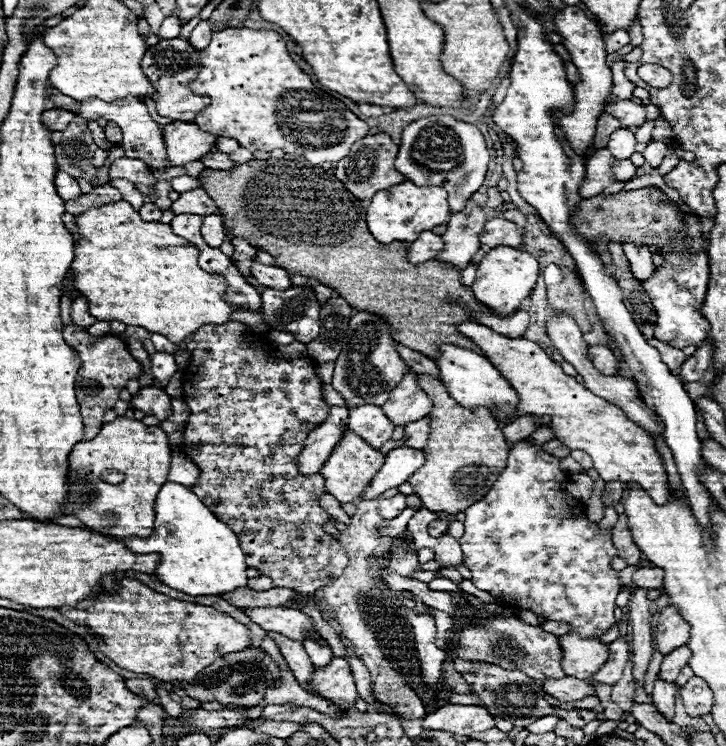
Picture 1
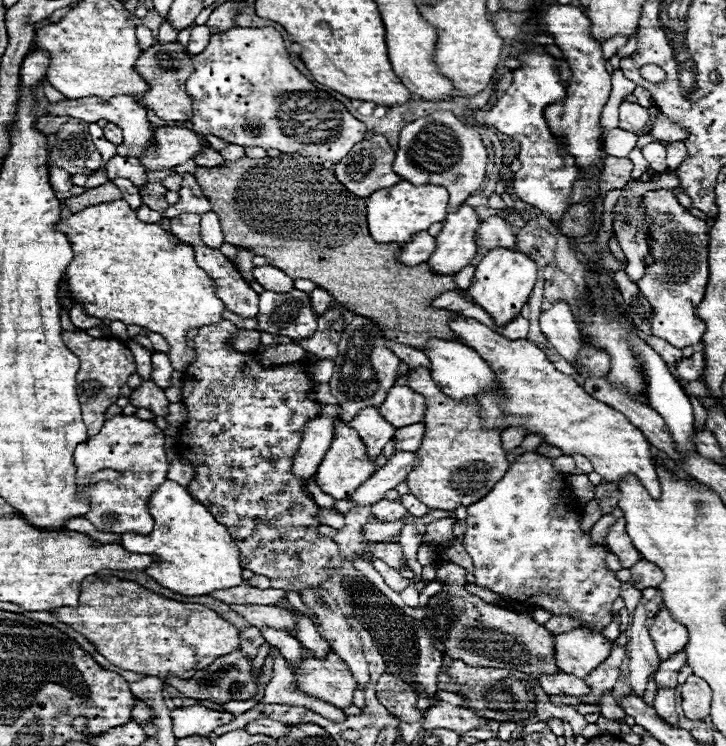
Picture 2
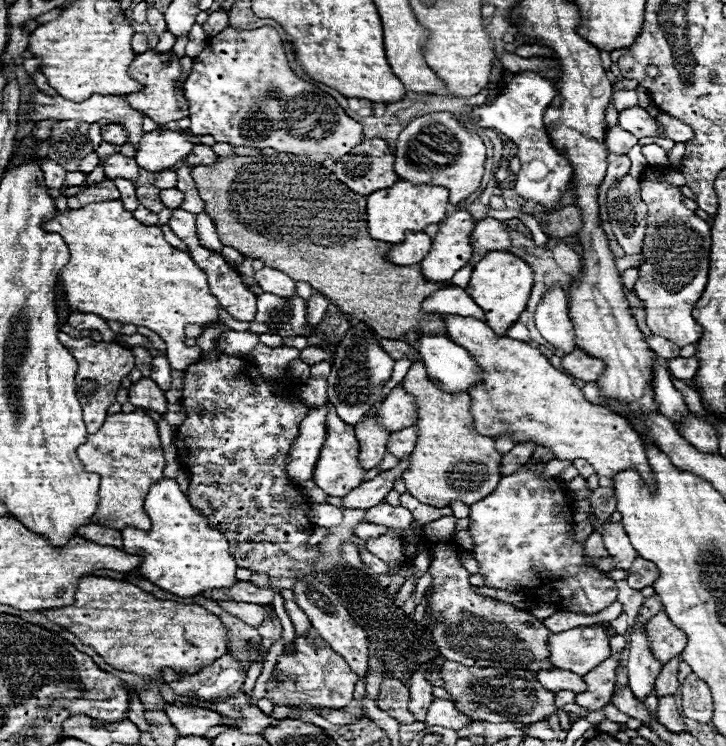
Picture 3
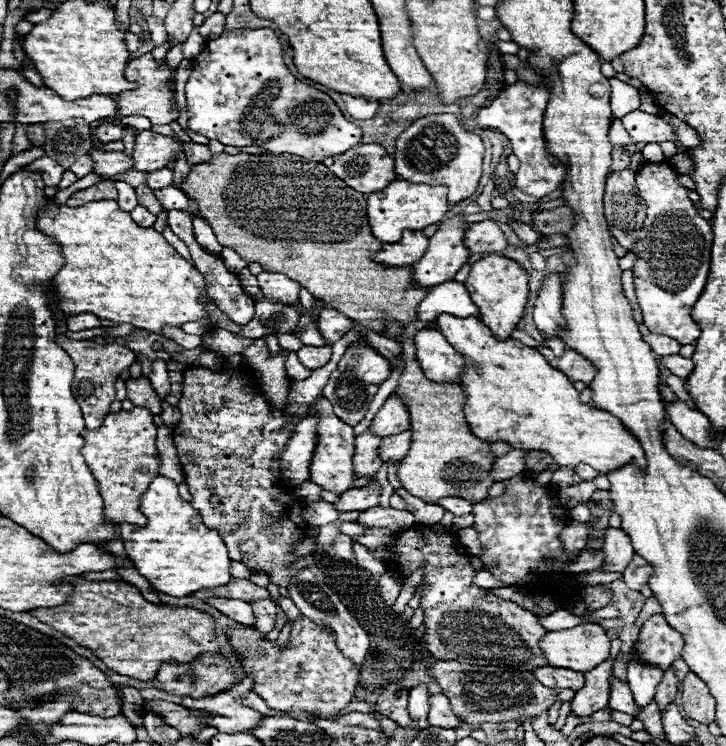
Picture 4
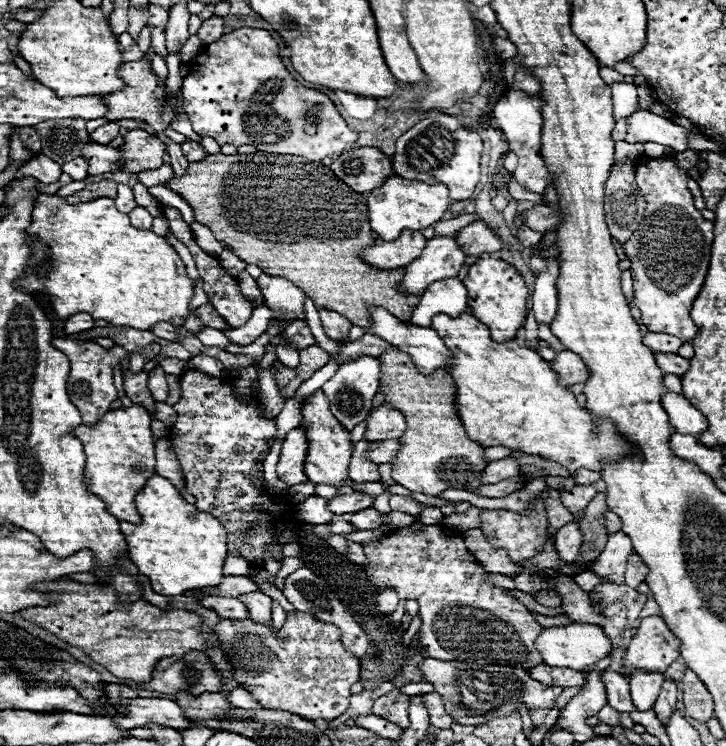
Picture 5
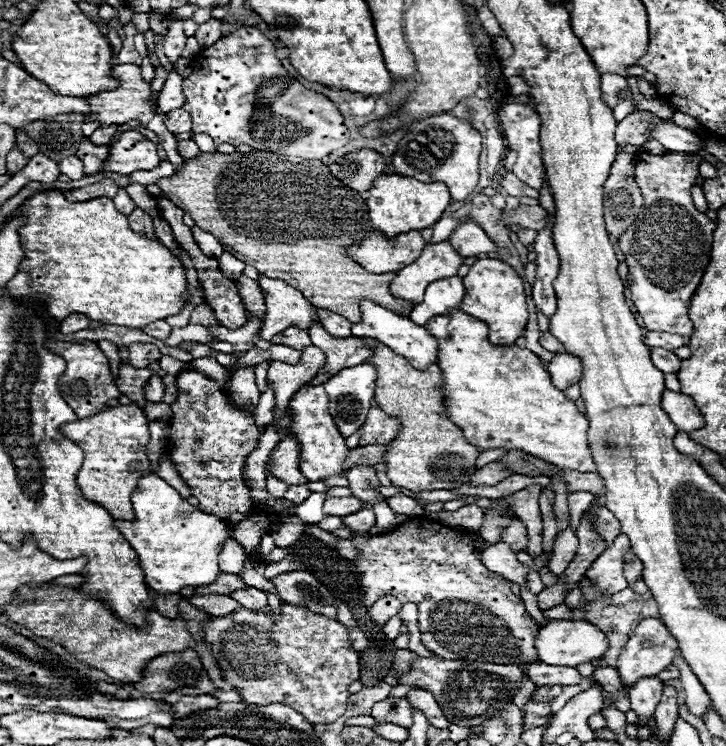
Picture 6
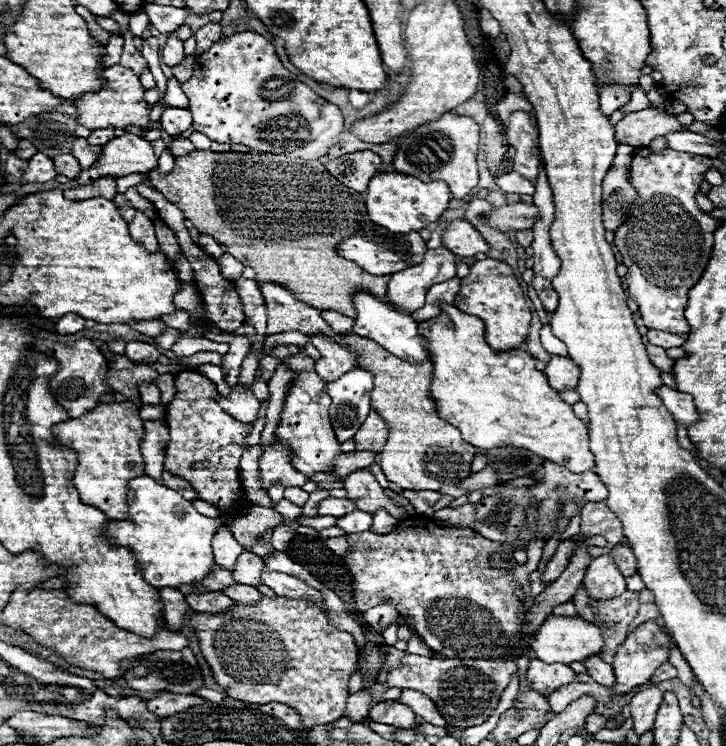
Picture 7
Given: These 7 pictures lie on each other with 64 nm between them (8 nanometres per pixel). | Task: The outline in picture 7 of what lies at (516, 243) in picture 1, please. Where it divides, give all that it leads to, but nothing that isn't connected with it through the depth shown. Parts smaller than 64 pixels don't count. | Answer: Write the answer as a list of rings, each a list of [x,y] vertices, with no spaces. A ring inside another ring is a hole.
[[[452,220],[444,230],[442,244],[458,256],[476,256],[478,252],[490,250],[480,232],[466,220]]]

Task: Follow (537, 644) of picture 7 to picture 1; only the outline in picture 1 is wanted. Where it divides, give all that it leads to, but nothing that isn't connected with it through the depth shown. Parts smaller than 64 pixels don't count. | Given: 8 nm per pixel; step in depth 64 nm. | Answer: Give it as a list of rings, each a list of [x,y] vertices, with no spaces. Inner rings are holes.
[[[564,634],[560,636],[560,646],[564,652],[564,672],[580,680],[590,680],[592,674],[596,674],[596,670],[600,670],[608,660],[608,646],[604,646],[600,638]]]

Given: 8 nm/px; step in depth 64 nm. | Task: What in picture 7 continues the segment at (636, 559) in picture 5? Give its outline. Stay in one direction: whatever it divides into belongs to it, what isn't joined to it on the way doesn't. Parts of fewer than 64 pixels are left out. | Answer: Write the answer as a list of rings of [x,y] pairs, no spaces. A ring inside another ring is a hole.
[[[618,546],[618,548],[612,548],[610,552],[612,552],[612,556],[614,556],[614,560],[616,560],[618,568],[620,568],[620,572],[626,578],[630,578],[632,574],[636,574],[636,558],[632,556],[632,550],[630,548]]]

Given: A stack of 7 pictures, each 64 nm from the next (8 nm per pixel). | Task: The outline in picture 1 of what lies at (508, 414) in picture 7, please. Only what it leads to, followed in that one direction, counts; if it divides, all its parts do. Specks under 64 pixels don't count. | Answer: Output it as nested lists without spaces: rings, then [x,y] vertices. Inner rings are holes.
[[[476,322],[458,324],[458,330],[472,338],[472,342],[482,348],[486,358],[500,370],[500,374],[516,388],[520,396],[516,418],[524,414],[534,414],[540,426],[552,426],[556,432],[556,440],[564,442],[570,450],[578,448],[592,456],[594,468],[598,470],[602,480],[632,482],[646,490],[656,504],[668,502],[668,474],[660,454],[656,452],[652,434],[644,432],[644,428],[628,420],[624,412],[616,408],[616,404],[598,398],[584,384],[578,384],[572,376],[564,374],[562,366],[556,364],[532,340],[508,338]]]

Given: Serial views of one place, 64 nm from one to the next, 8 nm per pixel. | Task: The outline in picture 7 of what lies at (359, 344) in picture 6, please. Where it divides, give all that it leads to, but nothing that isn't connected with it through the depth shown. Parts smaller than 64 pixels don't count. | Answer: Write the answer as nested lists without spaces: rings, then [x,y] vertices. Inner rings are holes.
[[[312,334],[310,340],[322,354],[322,358],[316,362],[316,374],[324,382],[332,382],[356,366],[356,352],[352,348],[342,346],[324,334]]]

